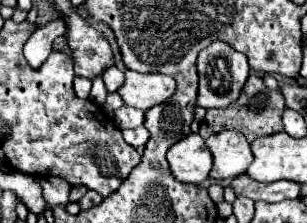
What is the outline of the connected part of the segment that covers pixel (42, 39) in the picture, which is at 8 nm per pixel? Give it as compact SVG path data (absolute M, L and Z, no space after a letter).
M57 17L57 19L49 21L47 25L35 29L35 33L29 37L29 41L25 43L25 49L23 49L27 61L33 67L39 67L47 59L47 55L51 53L55 37L65 35L65 33L67 33L67 25L63 25L61 17Z

